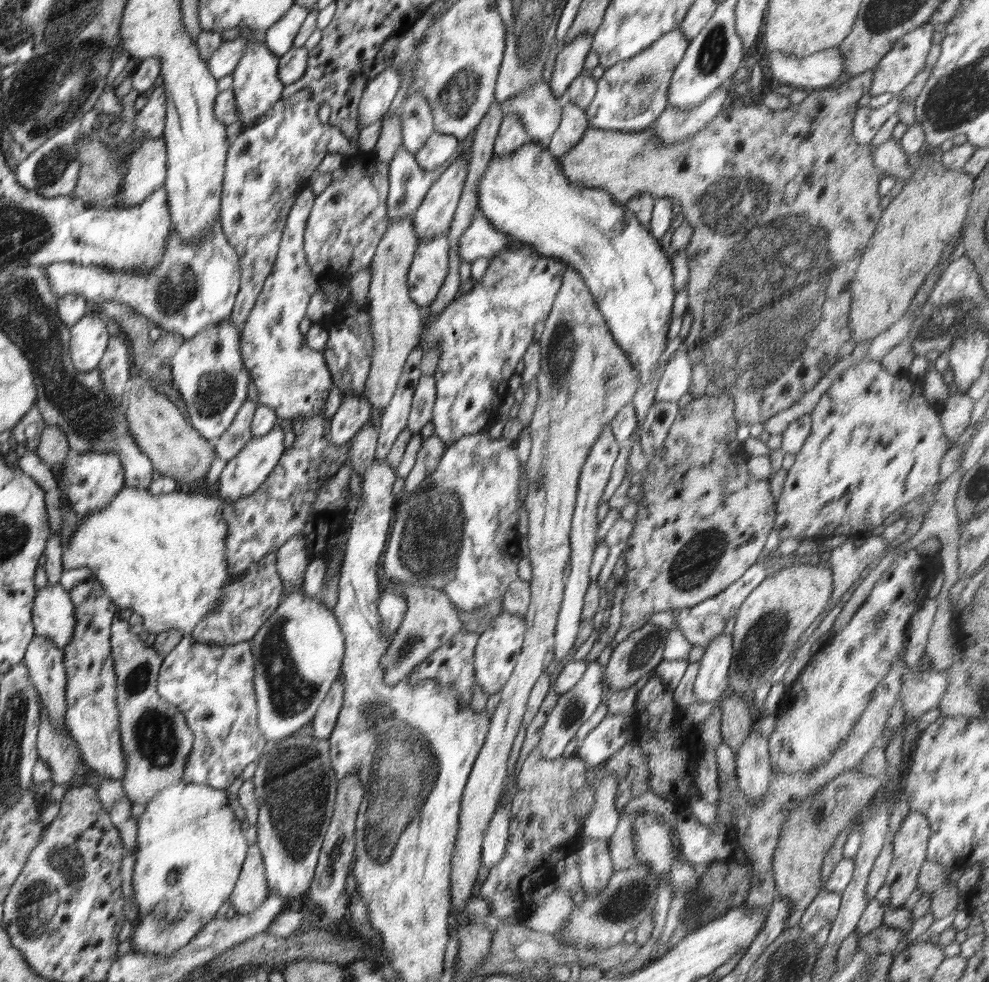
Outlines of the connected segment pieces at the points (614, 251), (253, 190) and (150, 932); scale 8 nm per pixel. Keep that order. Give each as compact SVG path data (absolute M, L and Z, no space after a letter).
M529 142L522 146L522 148L518 148L514 154L492 157L489 164L490 166L486 168L486 172L480 178L480 184L478 184L477 190L477 203L480 212L482 212L482 216L487 218L494 225L494 228L498 228L500 232L509 234L514 242L532 245L538 255L554 257L565 264L569 264L574 270L578 271L578 274L583 278L584 284L590 289L592 296L594 296L598 310L602 313L604 320L606 320L606 324L614 340L624 349L632 366L638 371L638 382L640 386L644 386L650 380L650 375L655 371L658 359L662 351L666 348L666 335L669 331L671 318L673 317L673 302L675 301L677 292L673 289L672 265L668 254L664 253L664 250L658 244L658 240L654 236L651 236L649 229L640 224L636 215L630 212L623 204L617 203L606 191L584 188L584 186L578 186L578 184L570 184L566 180L562 168L560 168L558 158L550 156L550 152L548 152L545 143Z
M304 100L292 108L287 105L278 114L263 114L256 124L243 128L228 148L219 220L227 242L238 254L242 269L230 318L239 330L270 274L287 216L299 192L309 186L309 177L327 154L340 153L348 158L361 151L338 128L320 123L318 109L314 100Z
M180 781L162 789L146 803L144 813L137 818L137 855L132 884L138 914L130 931L133 938L130 953L170 956L178 952L215 918L218 908L228 900L249 847L228 801L224 790Z

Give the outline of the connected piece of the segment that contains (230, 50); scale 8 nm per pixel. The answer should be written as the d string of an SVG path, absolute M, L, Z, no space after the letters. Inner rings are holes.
M240 36L232 41L221 42L218 49L207 60L207 67L215 79L234 72L237 62L242 56L246 41L246 38Z

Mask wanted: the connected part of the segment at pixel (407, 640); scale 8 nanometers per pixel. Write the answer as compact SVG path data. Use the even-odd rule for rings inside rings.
M388 583L386 584L386 593L396 593L402 595L408 603L404 619L397 629L394 640L390 641L390 648L382 656L380 667L386 671L383 682L386 685L394 686L398 684L405 676L410 673L422 660L426 660L442 644L448 642L452 636L458 632L464 632L464 625L458 617L457 607L449 600L444 592L434 588L422 588L416 584Z

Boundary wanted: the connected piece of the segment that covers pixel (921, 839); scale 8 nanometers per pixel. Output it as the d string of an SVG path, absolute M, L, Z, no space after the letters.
M910 810L906 819L902 822L900 829L894 835L893 859L886 876L886 886L890 886L890 906L901 908L908 896L917 888L918 873L927 860L927 844L930 838L929 822L921 812Z

